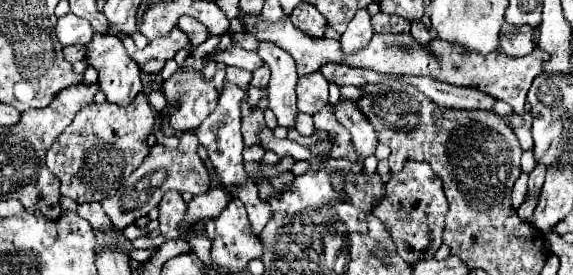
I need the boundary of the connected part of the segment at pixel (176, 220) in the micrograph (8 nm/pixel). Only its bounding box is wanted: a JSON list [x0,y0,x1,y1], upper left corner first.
[160,191,186,239]

